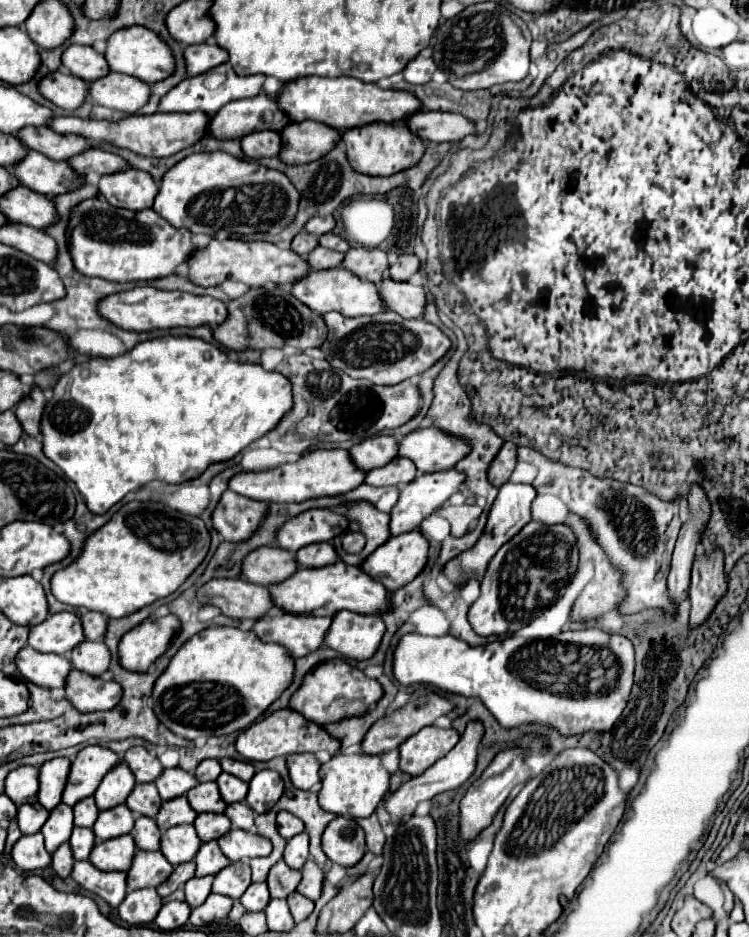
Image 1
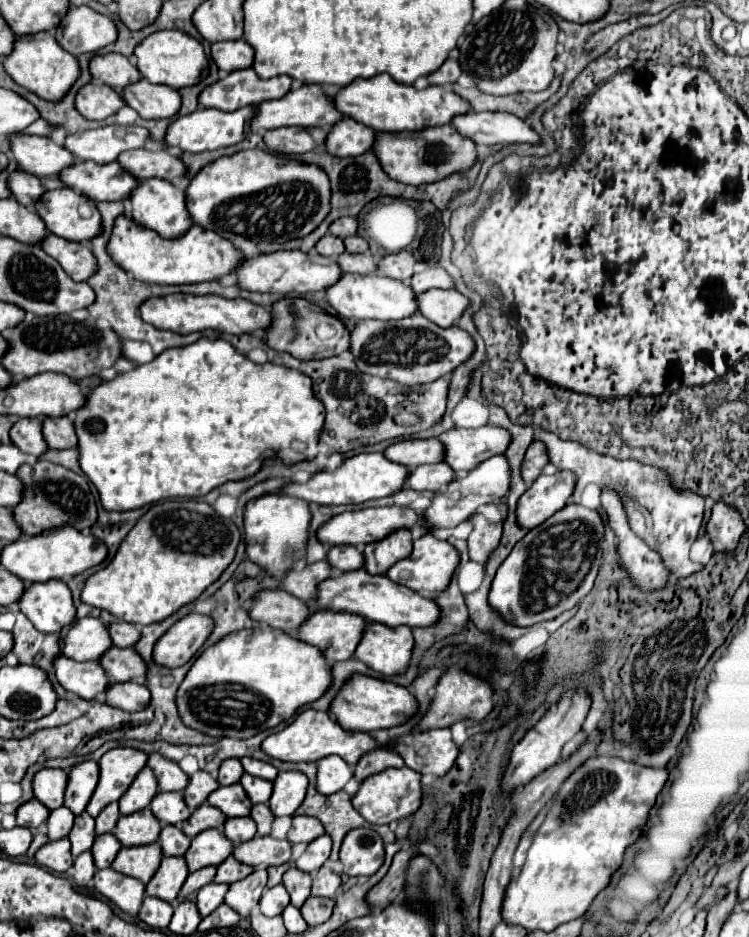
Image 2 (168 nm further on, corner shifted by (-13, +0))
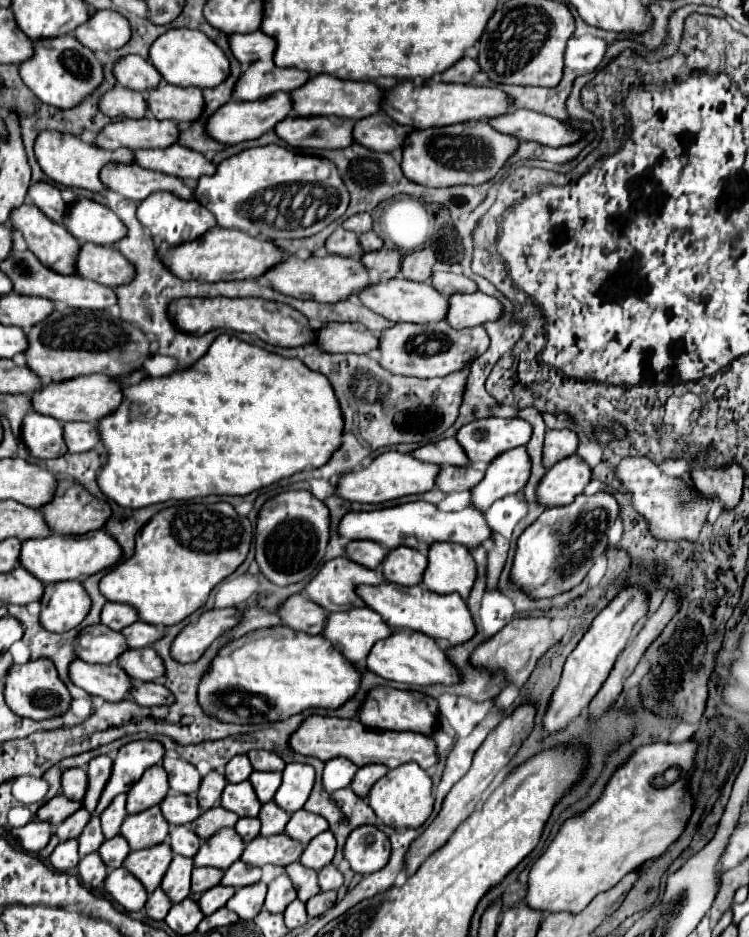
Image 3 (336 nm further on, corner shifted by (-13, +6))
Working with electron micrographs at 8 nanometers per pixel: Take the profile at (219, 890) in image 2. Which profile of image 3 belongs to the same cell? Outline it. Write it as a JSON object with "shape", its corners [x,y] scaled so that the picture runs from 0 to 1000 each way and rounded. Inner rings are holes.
{"shape":[[[288,946],[286,950],[275,950],[275,954],[270,954],[270,958],[267,958],[267,971],[275,975],[275,978],[280,978],[280,975],[286,975],[291,969],[296,969],[296,967],[302,967],[302,963],[312,956],[312,948],[302,948],[302,946]]]}

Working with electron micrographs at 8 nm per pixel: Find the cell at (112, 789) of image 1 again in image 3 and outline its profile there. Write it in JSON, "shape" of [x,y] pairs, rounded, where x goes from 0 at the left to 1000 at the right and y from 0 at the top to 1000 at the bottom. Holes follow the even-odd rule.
{"shape":[[[203,818],[171,845],[171,869],[184,869],[214,858],[224,850],[224,830],[216,818]]]}

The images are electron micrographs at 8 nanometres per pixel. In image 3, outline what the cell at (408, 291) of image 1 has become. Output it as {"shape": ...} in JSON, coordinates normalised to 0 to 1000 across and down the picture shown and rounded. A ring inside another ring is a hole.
{"shape":[[[633,312],[633,314],[606,314],[601,316],[601,335],[598,346],[609,352],[644,348],[649,344],[662,344],[673,335],[668,320]]]}

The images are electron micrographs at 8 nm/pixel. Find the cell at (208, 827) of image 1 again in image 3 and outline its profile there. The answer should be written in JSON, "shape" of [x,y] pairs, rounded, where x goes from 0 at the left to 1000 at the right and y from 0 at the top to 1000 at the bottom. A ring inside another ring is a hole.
{"shape":[[[320,873],[312,884],[323,892],[326,899],[336,899],[347,890],[347,875],[344,873]]]}

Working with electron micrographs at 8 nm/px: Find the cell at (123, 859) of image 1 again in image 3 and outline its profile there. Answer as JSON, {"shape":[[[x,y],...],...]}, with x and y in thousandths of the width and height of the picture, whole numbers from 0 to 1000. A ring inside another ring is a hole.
{"shape":[[[219,899],[216,903],[203,903],[200,907],[176,907],[176,911],[168,916],[166,926],[184,935],[198,952],[206,952],[214,946],[227,920],[230,907],[227,901]]]}

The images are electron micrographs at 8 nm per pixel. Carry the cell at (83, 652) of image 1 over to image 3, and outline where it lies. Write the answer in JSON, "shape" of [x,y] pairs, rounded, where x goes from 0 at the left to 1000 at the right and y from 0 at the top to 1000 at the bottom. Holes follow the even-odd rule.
{"shape":[[[203,692],[190,694],[168,694],[158,709],[179,724],[179,728],[206,728],[208,724],[219,724],[222,713],[216,702]]]}

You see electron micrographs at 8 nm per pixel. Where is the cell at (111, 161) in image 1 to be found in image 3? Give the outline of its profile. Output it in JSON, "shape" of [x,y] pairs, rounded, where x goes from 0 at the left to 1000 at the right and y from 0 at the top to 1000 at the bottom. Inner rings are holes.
{"shape":[[[232,154],[227,158],[206,158],[206,160],[184,160],[182,175],[198,181],[211,181],[216,186],[230,186],[238,190],[270,190],[288,184],[288,175],[283,175],[267,162],[259,162],[248,156]]]}

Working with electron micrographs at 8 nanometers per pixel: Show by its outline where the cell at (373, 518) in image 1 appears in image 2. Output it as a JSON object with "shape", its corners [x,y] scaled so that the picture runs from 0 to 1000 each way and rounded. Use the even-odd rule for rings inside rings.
{"shape":[[[531,564],[529,568],[518,570],[515,574],[489,581],[486,589],[486,606],[494,613],[515,613],[515,608],[529,602],[531,598],[547,593],[550,572],[545,564]]]}

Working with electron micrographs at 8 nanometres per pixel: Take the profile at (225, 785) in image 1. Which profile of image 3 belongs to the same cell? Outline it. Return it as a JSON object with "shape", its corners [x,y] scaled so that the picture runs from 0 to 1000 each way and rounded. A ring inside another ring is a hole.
{"shape":[[[336,824],[334,828],[334,835],[342,843],[342,850],[350,858],[360,856],[374,839],[374,832],[377,832],[377,826],[374,824]]]}

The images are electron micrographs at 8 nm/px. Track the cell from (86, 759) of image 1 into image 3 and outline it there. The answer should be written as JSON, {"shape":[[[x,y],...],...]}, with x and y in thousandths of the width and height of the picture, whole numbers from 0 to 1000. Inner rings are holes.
{"shape":[[[182,790],[163,796],[152,811],[147,835],[142,837],[136,852],[126,864],[126,871],[134,871],[152,850],[171,845],[198,820],[214,815],[219,809],[219,803],[222,800],[211,790]]]}

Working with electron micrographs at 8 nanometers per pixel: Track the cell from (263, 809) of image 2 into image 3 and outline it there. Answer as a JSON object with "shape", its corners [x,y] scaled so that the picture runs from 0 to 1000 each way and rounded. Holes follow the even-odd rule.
{"shape":[[[358,856],[350,858],[347,864],[347,877],[350,877],[350,892],[363,892],[363,890],[377,890],[385,875],[390,869],[382,869],[382,864],[377,864],[368,856]]]}

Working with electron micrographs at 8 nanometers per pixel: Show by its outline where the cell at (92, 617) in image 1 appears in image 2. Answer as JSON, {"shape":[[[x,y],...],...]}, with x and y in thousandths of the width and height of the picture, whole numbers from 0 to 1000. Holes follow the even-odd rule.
{"shape":[[[147,664],[144,674],[147,674],[147,681],[150,681],[150,687],[158,689],[158,692],[174,692],[187,681],[184,668],[168,666],[168,664]]]}

